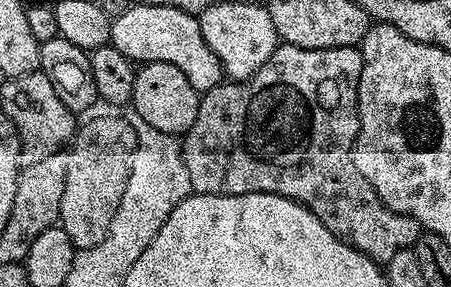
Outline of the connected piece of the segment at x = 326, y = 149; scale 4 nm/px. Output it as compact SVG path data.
M282 43L263 62L263 66L250 80L241 82L222 82L215 85L209 92L204 93L198 102L198 114L192 123L189 132L186 132L181 140L181 157L187 166L187 178L191 178L193 192L203 196L234 196L235 194L251 194L252 192L270 192L279 194L283 198L291 198L299 202L307 210L311 210L335 235L346 240L352 248L358 248L367 258L371 258L379 266L389 263L399 250L412 248L423 233L421 223L415 218L404 216L398 212L392 212L384 202L375 194L371 182L355 170L353 161L353 143L357 141L357 135L361 133L361 123L357 117L357 83L359 74L363 70L361 53L356 47L329 48L329 49L301 49L299 46Z

